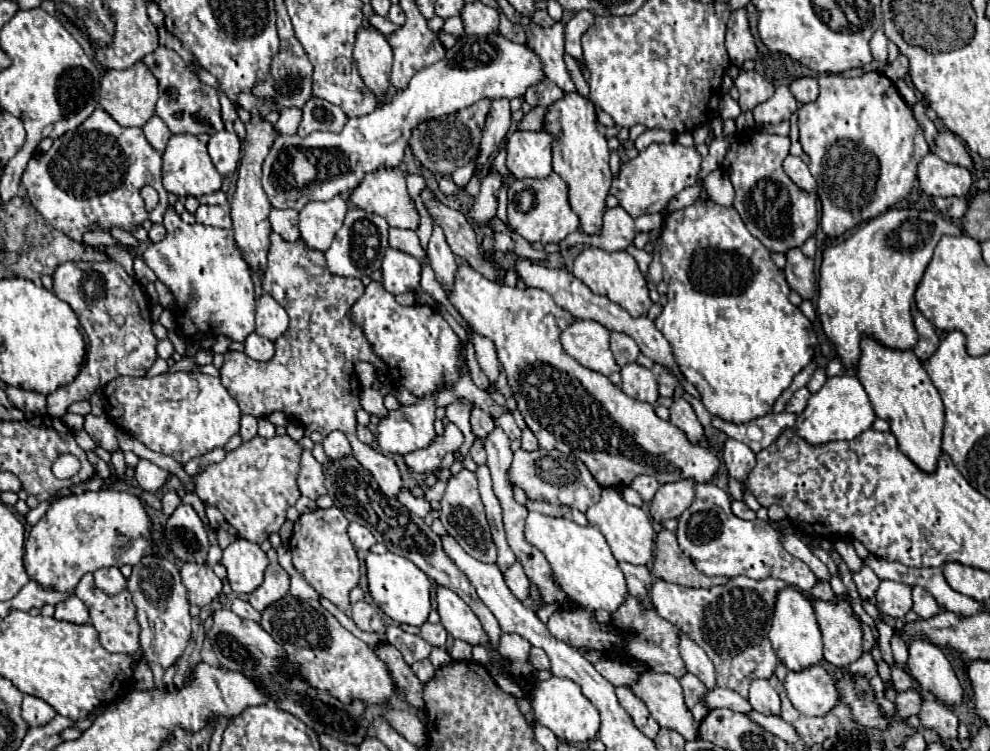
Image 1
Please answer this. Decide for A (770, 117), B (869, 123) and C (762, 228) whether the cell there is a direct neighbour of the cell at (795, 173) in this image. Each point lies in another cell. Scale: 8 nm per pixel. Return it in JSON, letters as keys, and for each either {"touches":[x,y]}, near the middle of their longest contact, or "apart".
{"A":"apart","B":{"touches":[813,176]},"C":{"touches":[792,179]}}

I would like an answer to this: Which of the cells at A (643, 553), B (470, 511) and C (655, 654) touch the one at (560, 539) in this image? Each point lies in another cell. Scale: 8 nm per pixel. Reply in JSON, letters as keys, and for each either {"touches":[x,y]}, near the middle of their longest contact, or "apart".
{"A":{"touches":[605,540]},"B":"apart","C":{"touches":[620,604]}}

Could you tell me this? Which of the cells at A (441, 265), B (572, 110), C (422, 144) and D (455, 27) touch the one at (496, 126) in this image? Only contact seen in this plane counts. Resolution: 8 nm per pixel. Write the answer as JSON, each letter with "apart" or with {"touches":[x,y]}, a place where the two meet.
{"A":"apart","B":"apart","C":{"touches":[482,129]},"D":"apart"}

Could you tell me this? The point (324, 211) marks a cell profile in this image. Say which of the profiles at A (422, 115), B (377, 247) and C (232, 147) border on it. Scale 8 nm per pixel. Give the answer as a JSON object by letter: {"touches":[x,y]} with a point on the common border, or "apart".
{"A":{"touches":[322,200]},"B":{"touches":[339,229]},"C":"apart"}

